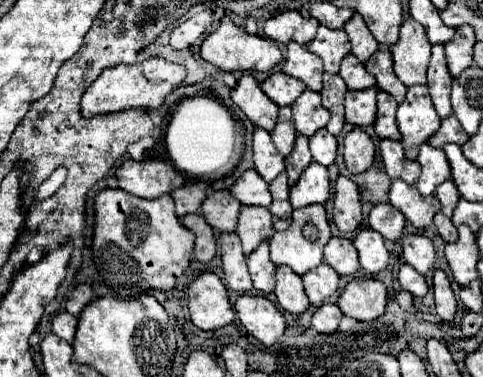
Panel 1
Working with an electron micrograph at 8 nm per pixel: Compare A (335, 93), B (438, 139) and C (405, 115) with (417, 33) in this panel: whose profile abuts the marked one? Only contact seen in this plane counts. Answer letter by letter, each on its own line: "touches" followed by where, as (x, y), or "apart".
A: apart
B: apart
C: touches (416, 84)

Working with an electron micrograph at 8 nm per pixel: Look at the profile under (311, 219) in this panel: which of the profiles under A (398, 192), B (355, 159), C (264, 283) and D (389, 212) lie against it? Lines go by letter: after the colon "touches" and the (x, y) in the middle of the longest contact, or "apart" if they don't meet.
A: apart
B: apart
C: touches (269, 253)
D: apart

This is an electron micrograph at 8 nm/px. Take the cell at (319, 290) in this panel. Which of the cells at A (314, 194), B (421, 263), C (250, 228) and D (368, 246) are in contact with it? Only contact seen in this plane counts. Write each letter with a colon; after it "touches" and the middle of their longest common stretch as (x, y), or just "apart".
A: apart
B: apart
C: apart
D: apart

